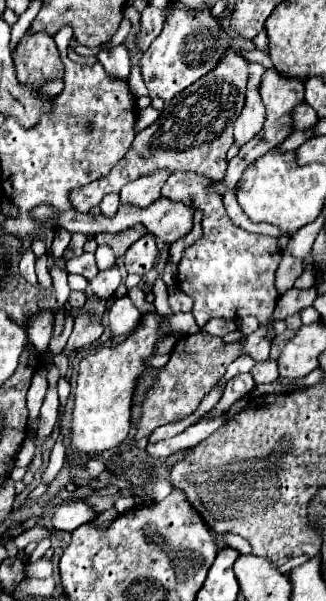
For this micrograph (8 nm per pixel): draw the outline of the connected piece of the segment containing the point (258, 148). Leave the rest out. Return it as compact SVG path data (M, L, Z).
M269 68L269 70L265 70L265 74L263 74L263 78L261 78L259 96L261 96L263 106L265 106L265 124L263 124L263 130L251 140L251 144L243 146L243 148L239 150L239 154L229 162L227 172L225 172L225 178L219 180L219 182L213 180L213 182L209 184L209 190L217 192L217 194L221 194L221 196L223 196L227 190L231 190L231 188L237 186L241 174L245 172L245 168L247 168L249 164L253 164L257 158L261 158L265 152L269 152L271 148L275 148L277 144L281 144L281 142L291 134L291 110L293 110L297 104L303 102L303 98L305 98L305 84L303 84L301 80L297 80L297 78L285 78L285 76L281 76L277 70Z

